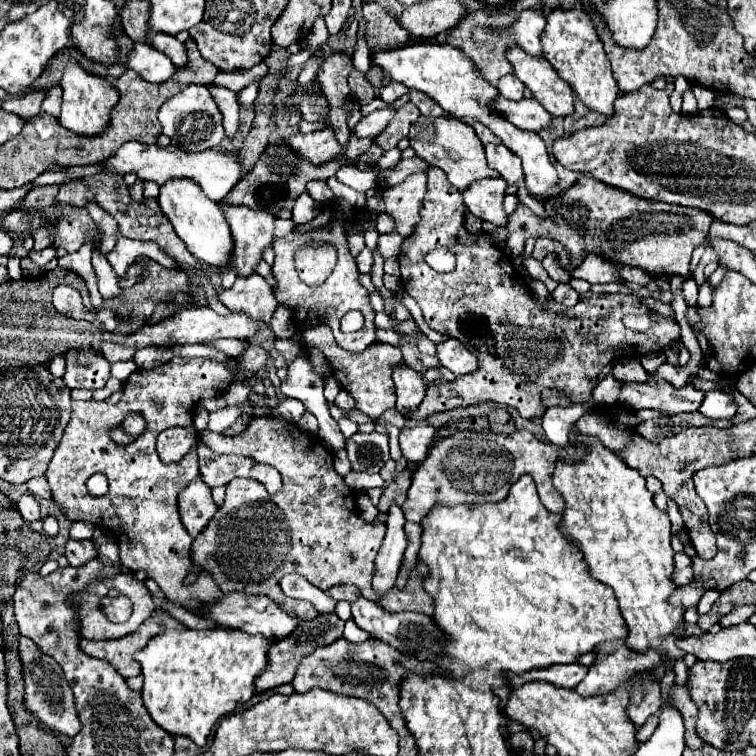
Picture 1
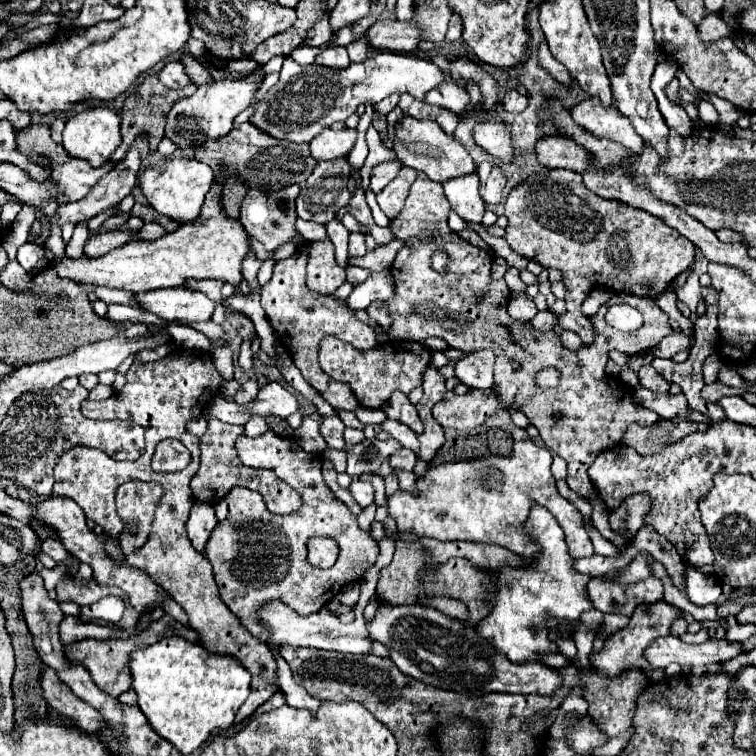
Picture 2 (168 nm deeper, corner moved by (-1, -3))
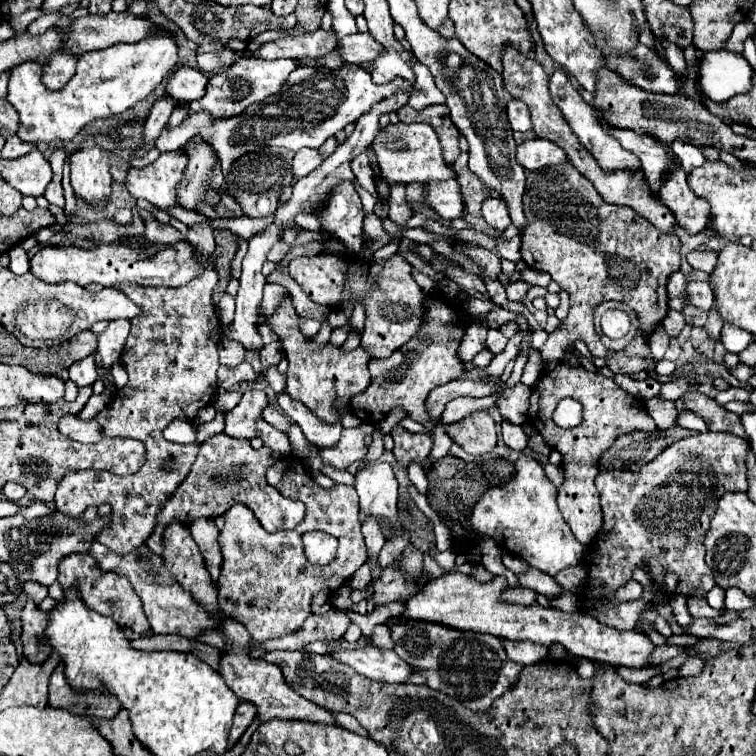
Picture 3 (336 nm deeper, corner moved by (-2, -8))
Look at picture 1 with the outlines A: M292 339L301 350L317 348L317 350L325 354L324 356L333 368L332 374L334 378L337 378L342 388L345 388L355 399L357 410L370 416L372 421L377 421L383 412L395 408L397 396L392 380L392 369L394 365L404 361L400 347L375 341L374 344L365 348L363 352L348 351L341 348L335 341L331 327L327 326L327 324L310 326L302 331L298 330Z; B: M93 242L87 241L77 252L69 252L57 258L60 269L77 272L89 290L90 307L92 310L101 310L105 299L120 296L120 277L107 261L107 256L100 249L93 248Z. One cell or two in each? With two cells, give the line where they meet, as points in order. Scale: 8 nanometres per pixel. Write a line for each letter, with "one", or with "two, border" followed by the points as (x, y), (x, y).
A: one
B: two, border (93, 248), (91, 250), (92, 267), (96, 277), (97, 289), (104, 299)

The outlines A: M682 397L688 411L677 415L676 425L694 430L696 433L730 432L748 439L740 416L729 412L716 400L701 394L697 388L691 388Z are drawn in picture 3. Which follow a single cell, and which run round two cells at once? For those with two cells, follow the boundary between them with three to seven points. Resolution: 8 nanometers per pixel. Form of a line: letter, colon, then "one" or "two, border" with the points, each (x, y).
A: two, border (688, 411), (696, 413), (703, 420), (708, 430)

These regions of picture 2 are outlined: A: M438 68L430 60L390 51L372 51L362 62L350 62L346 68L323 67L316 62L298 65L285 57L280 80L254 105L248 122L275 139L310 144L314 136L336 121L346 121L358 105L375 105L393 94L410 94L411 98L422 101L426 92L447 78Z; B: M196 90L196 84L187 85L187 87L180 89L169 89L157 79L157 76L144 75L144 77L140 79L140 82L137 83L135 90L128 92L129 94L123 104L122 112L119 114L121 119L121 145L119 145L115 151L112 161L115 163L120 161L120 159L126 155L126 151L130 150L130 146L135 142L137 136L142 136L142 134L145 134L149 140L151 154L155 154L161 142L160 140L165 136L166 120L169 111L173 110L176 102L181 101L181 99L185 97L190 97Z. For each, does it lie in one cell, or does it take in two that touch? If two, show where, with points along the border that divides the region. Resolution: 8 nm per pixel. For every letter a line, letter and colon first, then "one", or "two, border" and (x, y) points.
A: one
B: one

